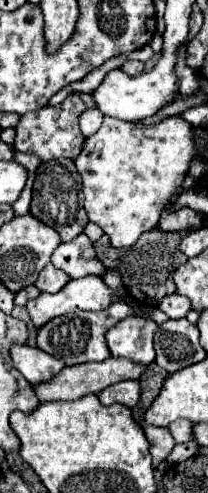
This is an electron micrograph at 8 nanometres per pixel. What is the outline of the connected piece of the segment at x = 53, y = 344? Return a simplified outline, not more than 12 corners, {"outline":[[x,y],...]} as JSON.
{"outline":[[126,302],[46,322],[38,348],[66,366],[106,360],[106,330],[130,314],[159,325],[159,308]]}

